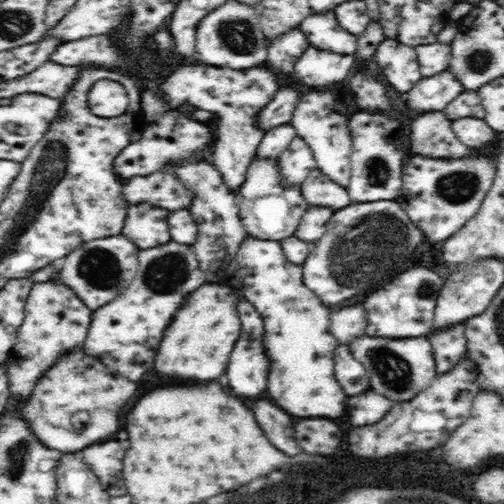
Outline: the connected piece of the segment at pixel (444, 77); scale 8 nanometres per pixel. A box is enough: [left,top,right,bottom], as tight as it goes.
[405,70,465,113]

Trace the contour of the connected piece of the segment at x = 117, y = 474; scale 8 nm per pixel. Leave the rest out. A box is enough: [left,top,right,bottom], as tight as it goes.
[82,440,126,496]

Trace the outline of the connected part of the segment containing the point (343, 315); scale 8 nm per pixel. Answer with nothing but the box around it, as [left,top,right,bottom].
[329,304,366,345]

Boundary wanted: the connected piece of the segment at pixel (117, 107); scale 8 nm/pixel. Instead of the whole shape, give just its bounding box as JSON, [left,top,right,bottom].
[88,80,128,119]

